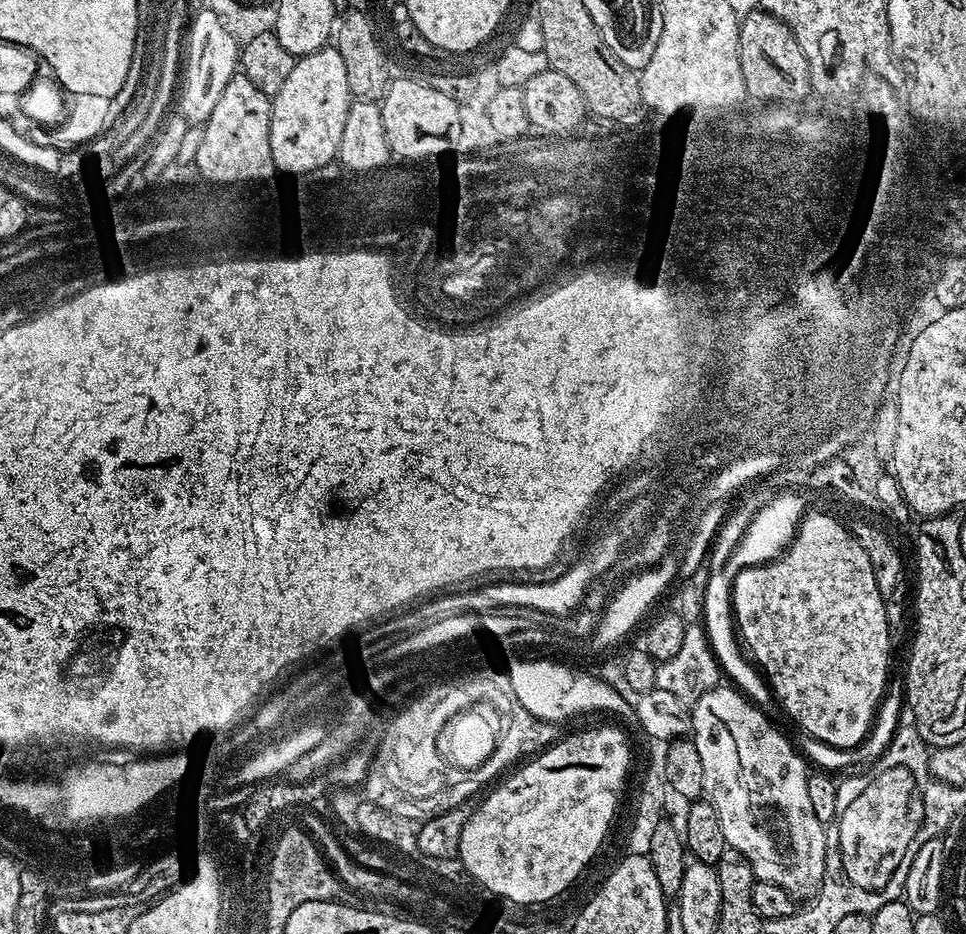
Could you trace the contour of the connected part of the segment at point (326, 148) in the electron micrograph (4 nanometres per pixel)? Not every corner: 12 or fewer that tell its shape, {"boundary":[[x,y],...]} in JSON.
{"boundary":[[335,46],[271,97],[276,172],[337,159],[353,102]]}

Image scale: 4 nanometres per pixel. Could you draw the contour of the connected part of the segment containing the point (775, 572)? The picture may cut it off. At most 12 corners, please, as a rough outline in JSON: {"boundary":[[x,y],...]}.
{"boundary":[[809,511],[731,583],[739,639],[801,733],[863,743],[886,597]]}

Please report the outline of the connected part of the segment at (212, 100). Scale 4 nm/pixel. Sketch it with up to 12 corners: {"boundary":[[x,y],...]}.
{"boundary":[[214,12],[191,17],[179,115],[203,125],[239,67],[238,40]]}

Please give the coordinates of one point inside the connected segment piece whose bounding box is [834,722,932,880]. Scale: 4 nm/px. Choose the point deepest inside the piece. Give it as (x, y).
(877, 811)

